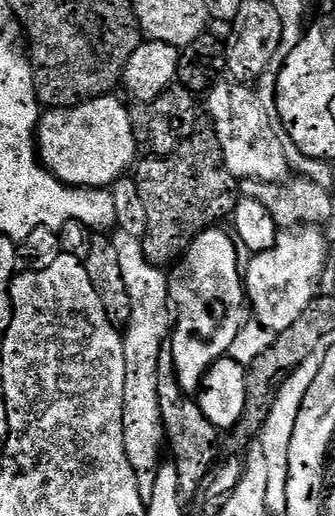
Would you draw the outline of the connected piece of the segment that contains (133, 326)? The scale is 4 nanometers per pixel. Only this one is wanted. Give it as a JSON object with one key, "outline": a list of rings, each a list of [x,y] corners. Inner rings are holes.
{"outline":[[[116,231],[111,234],[112,242],[114,243],[114,251],[118,251],[118,263],[122,266],[122,279],[126,283],[126,291],[128,292],[128,298],[132,304],[132,314],[130,319],[126,322],[126,328],[123,330],[122,336],[124,338],[124,354],[126,355],[126,399],[124,400],[124,442],[126,443],[126,455],[130,459],[130,467],[136,473],[136,478],[140,484],[140,492],[148,495],[155,483],[155,475],[157,469],[162,464],[162,458],[160,458],[160,445],[162,449],[162,442],[165,440],[164,427],[160,423],[160,408],[158,407],[158,355],[162,351],[162,347],[169,340],[170,330],[174,325],[174,310],[168,300],[168,279],[163,268],[151,265],[146,259],[144,254],[144,247],[141,238],[134,235],[128,235],[121,231]]]}

